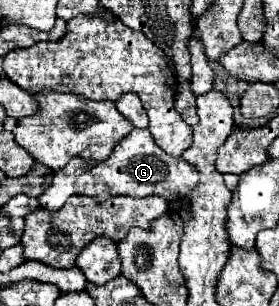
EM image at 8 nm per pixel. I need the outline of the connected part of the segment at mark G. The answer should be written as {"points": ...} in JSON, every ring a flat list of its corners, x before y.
{"points":[[134,129,126,139,116,145,116,151,106,161,98,161,96,165,86,165,82,157,72,157,70,163,54,173,54,181,44,191,38,201,42,207,58,211,70,195,90,195,98,203,114,197,114,195,130,195,130,197,148,197,160,195,168,203,182,201,186,195,196,189,198,171,182,157,172,157,164,153,152,139,148,129]]}

